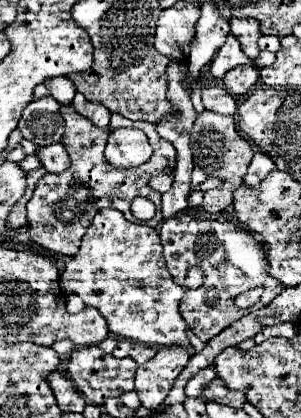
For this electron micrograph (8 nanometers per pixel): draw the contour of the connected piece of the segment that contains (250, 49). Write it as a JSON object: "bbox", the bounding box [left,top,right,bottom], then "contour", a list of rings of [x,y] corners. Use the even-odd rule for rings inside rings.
{"bbox":[230,18,262,60],"contour":[[[234,18],[230,20],[230,32],[236,34],[236,38],[240,40],[242,52],[250,60],[256,60],[260,54],[260,48],[258,48],[258,38],[262,36],[260,24],[252,18]]]}

